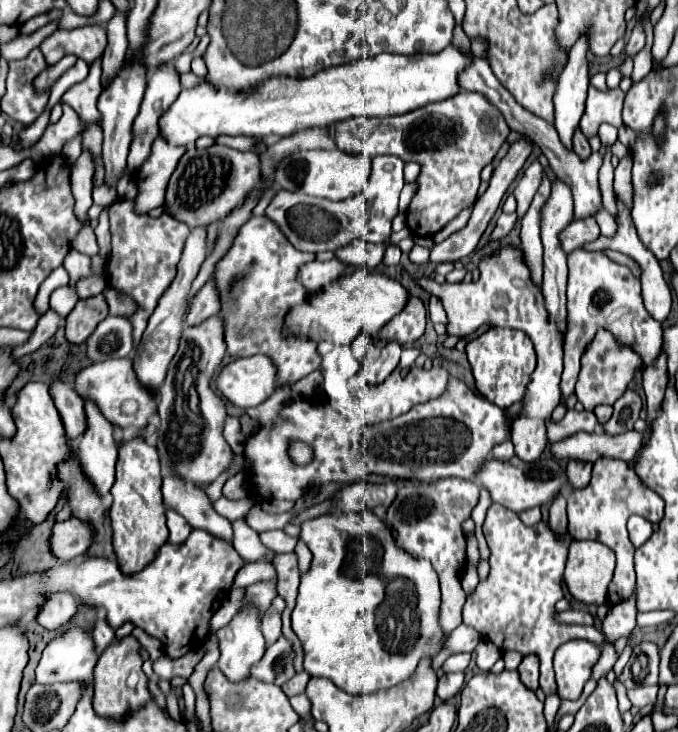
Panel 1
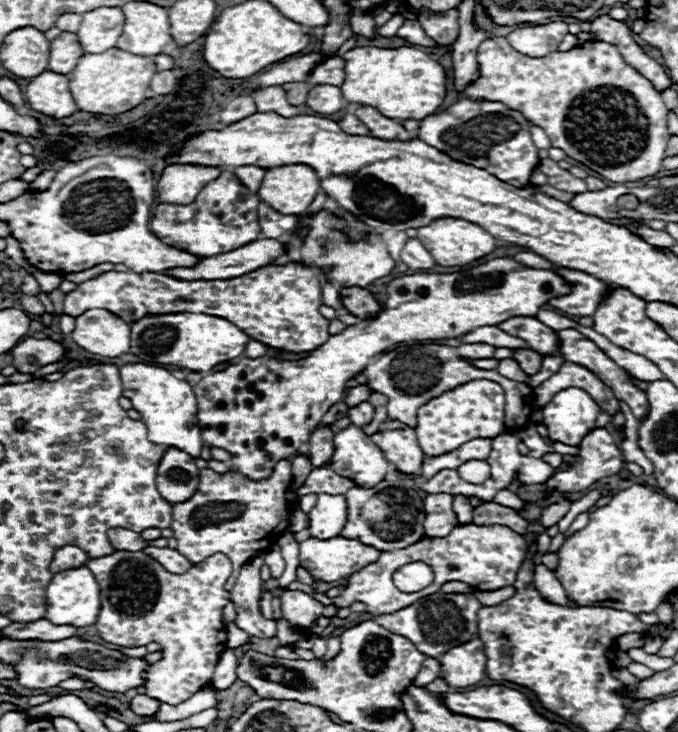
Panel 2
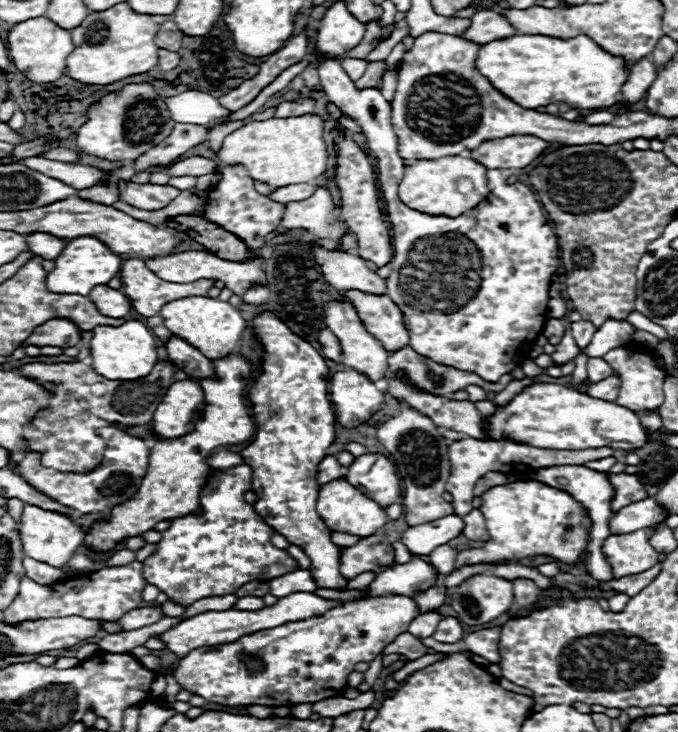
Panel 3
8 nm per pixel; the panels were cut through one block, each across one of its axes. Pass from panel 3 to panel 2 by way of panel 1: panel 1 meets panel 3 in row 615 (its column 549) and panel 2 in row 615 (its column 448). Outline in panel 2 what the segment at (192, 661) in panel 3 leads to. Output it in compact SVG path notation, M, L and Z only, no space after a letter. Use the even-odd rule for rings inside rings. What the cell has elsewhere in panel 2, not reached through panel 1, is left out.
M300 590L282 592L280 606L282 606L282 616L302 634L308 634L308 628L316 618L320 616L332 618L336 616L336 610L338 610L336 606L326 606Z

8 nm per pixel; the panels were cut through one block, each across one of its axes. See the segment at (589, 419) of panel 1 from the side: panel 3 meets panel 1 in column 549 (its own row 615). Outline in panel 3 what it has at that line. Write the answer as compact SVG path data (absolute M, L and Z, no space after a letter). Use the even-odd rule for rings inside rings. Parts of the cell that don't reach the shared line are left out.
M428 612L428 614L420 614L418 618L412 620L408 632L412 632L412 634L421 639L427 638L432 636L432 632L434 632L438 620L442 620L440 614L430 614L430 612Z

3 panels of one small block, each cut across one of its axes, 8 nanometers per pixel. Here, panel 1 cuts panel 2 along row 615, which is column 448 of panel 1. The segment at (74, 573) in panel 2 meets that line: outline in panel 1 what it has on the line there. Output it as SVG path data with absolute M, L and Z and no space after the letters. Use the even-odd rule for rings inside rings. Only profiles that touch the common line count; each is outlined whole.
M448 46L438 54L378 54L376 58L362 58L354 64L334 66L328 68L312 78L306 80L294 80L294 78L272 78L264 82L254 94L242 96L242 94L230 94L230 90L214 90L208 86L208 82L202 82L200 86L192 90L182 90L178 100L170 106L170 110L160 118L160 134L174 146L190 146L200 136L212 136L218 134L230 134L230 136L254 136L254 138L266 138L266 136L290 136L298 130L312 128L312 126L330 126L354 116L392 116L392 114L404 114L408 110L416 110L420 106L442 102L444 98L452 98L460 92L458 78L460 74L472 64L472 54L464 52L458 46Z

